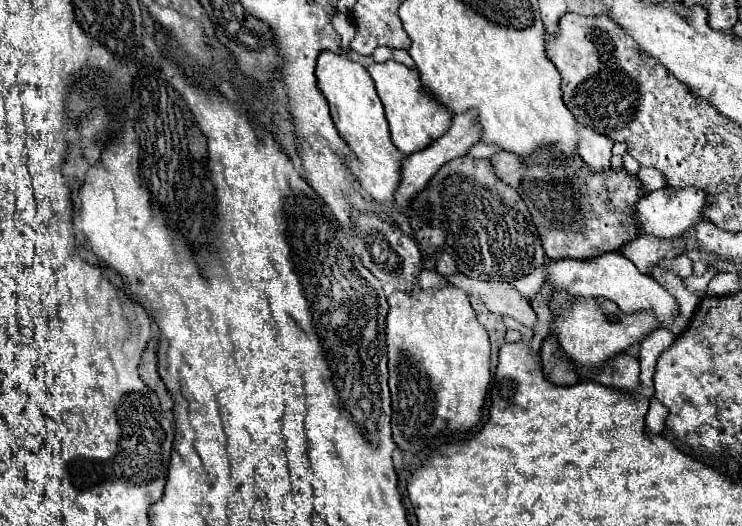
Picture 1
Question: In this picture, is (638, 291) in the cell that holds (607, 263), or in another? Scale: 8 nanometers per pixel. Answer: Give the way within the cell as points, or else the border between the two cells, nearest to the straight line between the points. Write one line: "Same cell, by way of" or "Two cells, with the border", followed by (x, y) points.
Same cell, by way of (622, 282)

